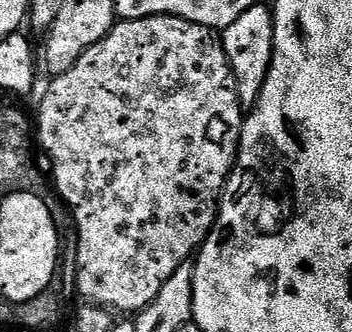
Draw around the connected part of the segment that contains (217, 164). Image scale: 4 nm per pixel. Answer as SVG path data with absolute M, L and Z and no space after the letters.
M161 16L158 18L133 18L131 20L117 21L112 27L112 31L102 39L98 44L94 44L87 50L78 60L78 64L74 64L74 68L70 68L70 72L62 72L55 75L51 79L52 83L48 86L48 91L44 94L44 99L40 102L40 115L34 118L34 126L38 131L38 142L44 145L44 150L48 153L48 158L52 161L52 174L56 177L56 186L54 182L54 190L64 197L66 205L72 209L72 218L76 221L76 234L80 239L76 242L76 290L84 297L85 303L102 306L109 312L117 312L121 310L121 315L135 316L144 310L154 300L154 296L158 296L158 292L162 292L162 284L166 284L166 280L170 280L170 276L174 276L174 272L178 272L180 266L185 265L204 245L204 239L208 237L208 233L212 231L212 225L216 222L216 211L221 193L225 186L228 185L228 176L232 173L232 167L236 165L236 155L240 149L240 130L244 127L245 115L240 108L240 97L236 94L236 81L232 75L232 69L228 63L228 57L224 51L224 44L221 35L215 30L194 24L190 20L182 20L181 18L169 18Z

